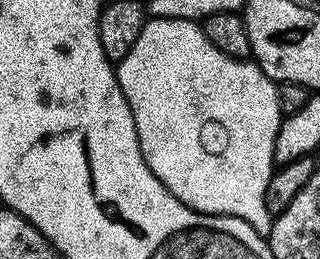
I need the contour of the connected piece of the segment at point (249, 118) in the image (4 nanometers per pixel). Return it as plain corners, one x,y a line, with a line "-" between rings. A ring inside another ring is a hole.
199,23
190,25
185,32
176,32
176,28
172,24
156,24
153,28
151,25
150,34
147,31
138,34
138,42
134,42
134,47
131,48
130,54
126,54
126,58
118,61
115,70
118,82
122,86
122,94
126,94
126,98
130,102
130,110
134,114
138,142
142,154
146,158
146,166
150,166
150,170
162,181
166,190
170,190
170,194
174,194
174,198
178,198
195,212
205,212
208,216
242,218
246,223
254,226
254,230
259,236
268,237
274,217
266,210
266,186
274,171
276,136
280,132
282,119
280,93
270,77
254,62
235,60
222,54
222,50
218,50
218,46
214,46
210,42
210,38
206,38
203,27

